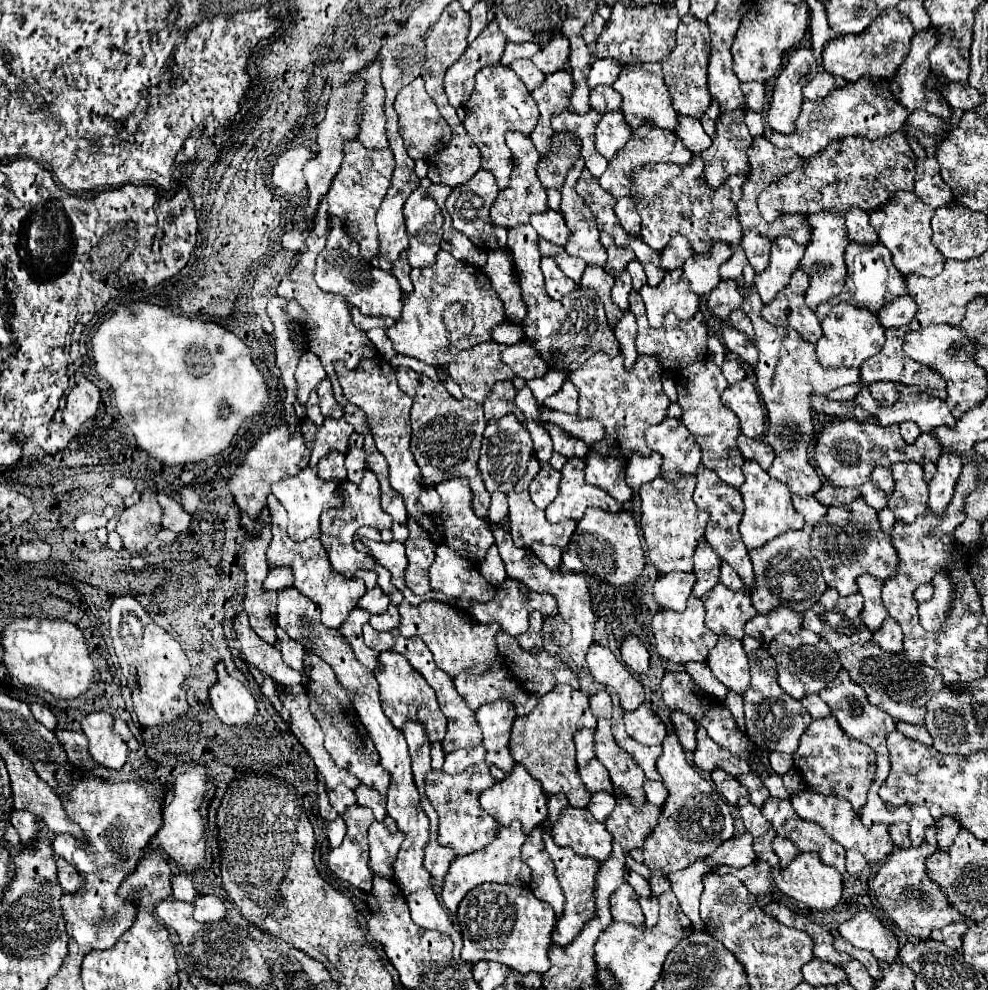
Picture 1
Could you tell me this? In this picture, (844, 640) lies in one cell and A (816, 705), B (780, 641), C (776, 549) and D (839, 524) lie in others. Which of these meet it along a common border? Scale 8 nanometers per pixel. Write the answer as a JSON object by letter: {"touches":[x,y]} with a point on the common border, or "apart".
{"A":"apart","B":{"touches":[821,638]},"C":{"touches":[816,601]},"D":{"touches":[841,594]}}

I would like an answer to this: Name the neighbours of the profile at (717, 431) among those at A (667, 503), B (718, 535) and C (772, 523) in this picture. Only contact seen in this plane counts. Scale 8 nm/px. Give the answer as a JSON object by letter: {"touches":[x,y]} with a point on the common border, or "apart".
{"A":"apart","B":{"touches":[720,478]},"C":{"touches":[742,474]}}

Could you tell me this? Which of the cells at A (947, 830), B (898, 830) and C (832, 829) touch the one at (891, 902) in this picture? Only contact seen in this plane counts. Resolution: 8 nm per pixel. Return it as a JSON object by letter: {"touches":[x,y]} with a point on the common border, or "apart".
{"A":{"touches":[935,835]},"B":{"touches":[902,848]},"C":{"touches":[888,855]}}

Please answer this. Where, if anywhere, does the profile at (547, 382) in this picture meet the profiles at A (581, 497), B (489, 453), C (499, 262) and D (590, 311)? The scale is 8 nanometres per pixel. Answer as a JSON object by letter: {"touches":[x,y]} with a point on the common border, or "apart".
{"A":"apart","B":"apart","C":"apart","D":{"touches":[558,370]}}

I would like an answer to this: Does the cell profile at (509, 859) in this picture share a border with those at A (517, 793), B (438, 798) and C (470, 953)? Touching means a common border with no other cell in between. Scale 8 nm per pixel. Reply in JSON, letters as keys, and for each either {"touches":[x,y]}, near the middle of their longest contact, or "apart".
{"A":{"touches":[521,826]},"B":{"touches":[481,848]},"C":{"touches":[486,883]}}

